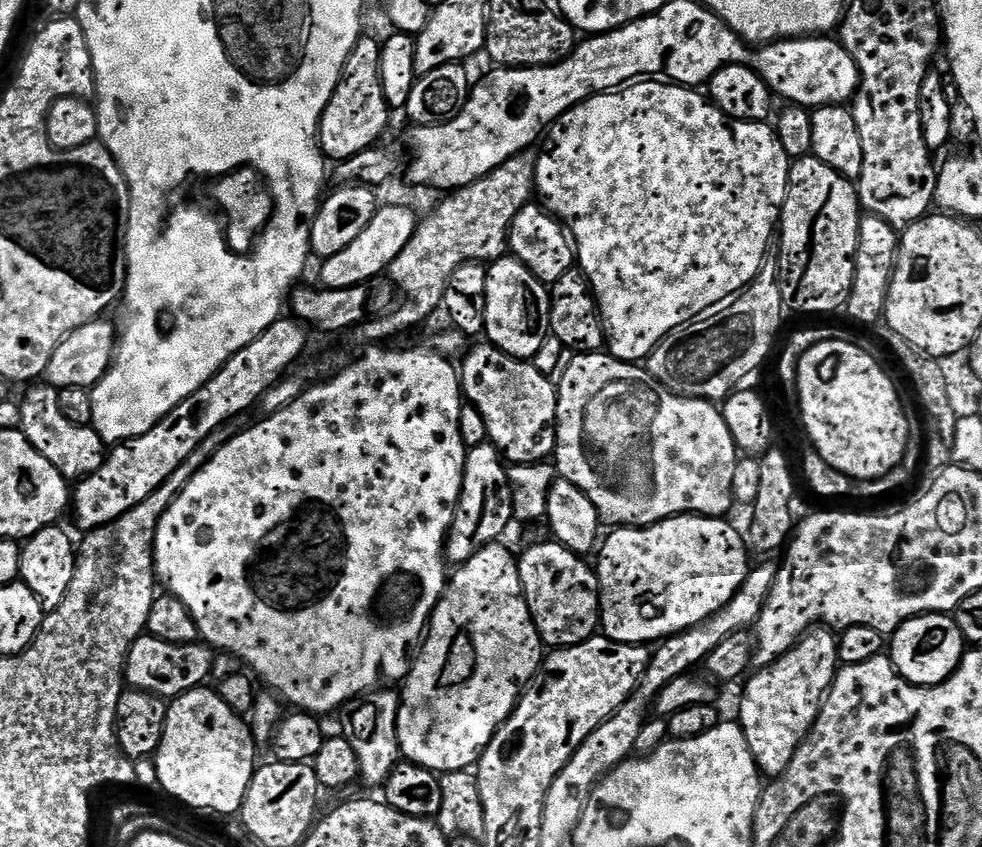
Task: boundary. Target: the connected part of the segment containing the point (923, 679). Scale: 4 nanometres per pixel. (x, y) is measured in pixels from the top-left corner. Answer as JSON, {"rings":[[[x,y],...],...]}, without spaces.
{"rings":[[[948,614],[923,615],[910,618],[890,636],[890,659],[897,672],[912,684],[931,686],[943,684],[964,659],[966,641],[955,619]]]}

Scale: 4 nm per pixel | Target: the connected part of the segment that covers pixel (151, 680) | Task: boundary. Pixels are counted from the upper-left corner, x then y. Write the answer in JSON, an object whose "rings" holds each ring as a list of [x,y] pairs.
{"rings":[[[145,634],[131,646],[125,681],[137,691],[152,692],[173,700],[190,689],[201,687],[211,677],[214,657],[215,651],[204,642],[172,644]]]}

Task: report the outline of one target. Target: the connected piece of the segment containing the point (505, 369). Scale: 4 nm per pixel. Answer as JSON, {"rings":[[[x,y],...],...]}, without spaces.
{"rings":[[[476,342],[469,347],[468,351],[462,357],[462,363],[459,365],[460,387],[463,395],[466,397],[467,403],[473,404],[478,410],[478,414],[482,414],[482,418],[486,421],[486,430],[488,431],[488,440],[495,444],[500,450],[500,455],[504,457],[509,465],[517,464],[543,464],[553,459],[556,450],[556,389],[557,385],[548,381],[548,376],[544,372],[539,372],[535,368],[535,363],[527,360],[520,360],[516,356],[506,354],[502,349],[494,344],[487,342]]]}

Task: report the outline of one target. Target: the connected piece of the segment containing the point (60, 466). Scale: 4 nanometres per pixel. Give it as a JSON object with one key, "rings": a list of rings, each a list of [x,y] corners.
{"rings":[[[47,382],[37,383],[29,387],[24,400],[19,401],[21,422],[19,429],[24,437],[58,470],[69,482],[79,482],[94,474],[104,464],[106,459],[106,445],[104,439],[89,425],[76,425],[66,418],[59,402],[61,389],[52,387]]]}

